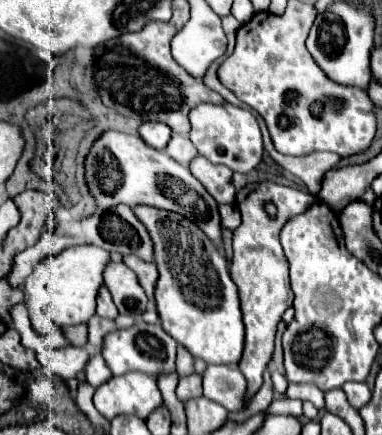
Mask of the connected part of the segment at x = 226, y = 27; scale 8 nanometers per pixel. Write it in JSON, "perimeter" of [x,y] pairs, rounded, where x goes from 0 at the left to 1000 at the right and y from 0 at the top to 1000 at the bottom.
{"perimeter":[[[589,37],[589,41],[584,41],[584,69],[597,92],[592,122],[610,120],[618,97],[618,76],[628,62],[631,55],[610,41],[610,37]]]}

